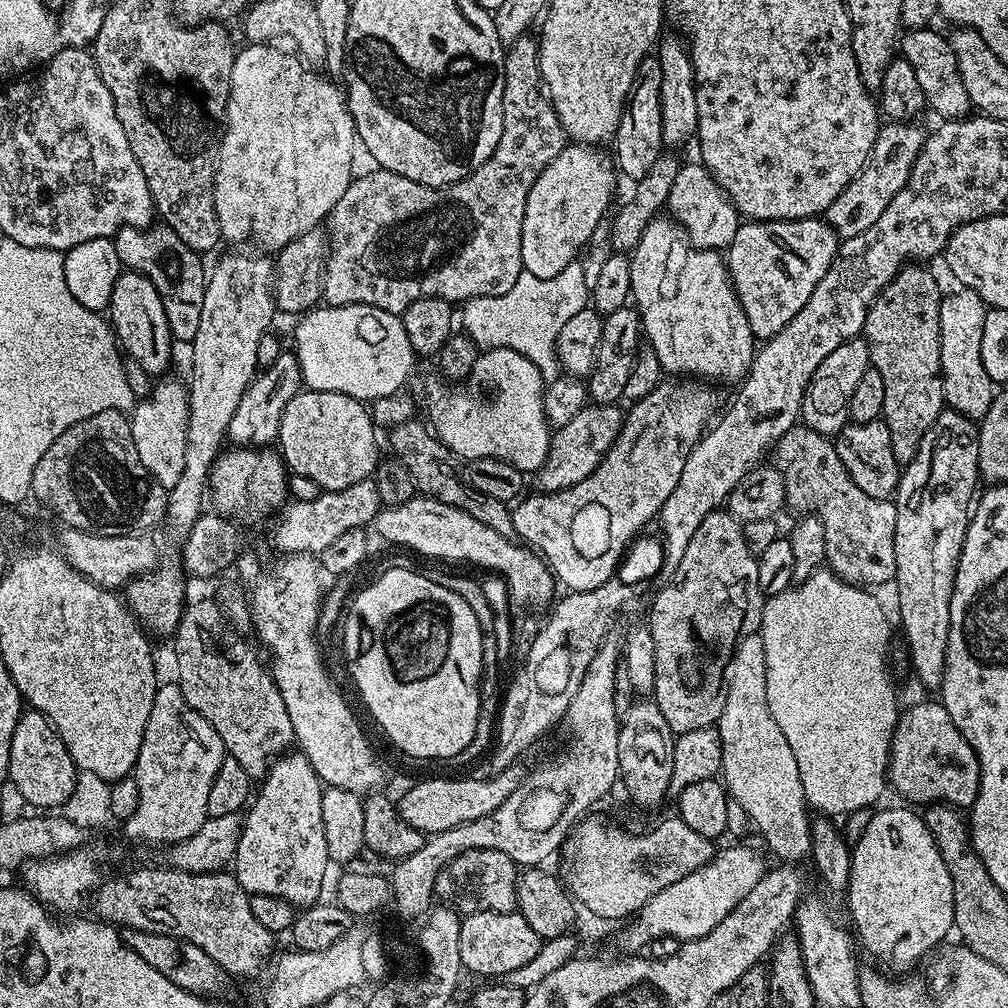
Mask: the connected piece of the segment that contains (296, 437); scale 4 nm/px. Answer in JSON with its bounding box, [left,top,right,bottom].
[278,390,378,492]

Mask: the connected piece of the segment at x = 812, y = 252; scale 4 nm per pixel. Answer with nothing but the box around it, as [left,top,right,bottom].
[726,218,838,342]

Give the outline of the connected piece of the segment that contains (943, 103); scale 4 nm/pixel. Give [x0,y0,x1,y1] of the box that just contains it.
[899,27,972,120]

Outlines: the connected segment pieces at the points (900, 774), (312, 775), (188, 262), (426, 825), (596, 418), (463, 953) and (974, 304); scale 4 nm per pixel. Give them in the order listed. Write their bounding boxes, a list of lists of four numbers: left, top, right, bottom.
[[890,703,980,810],[234,750,330,910],[114,222,206,341],[398,767,522,834],[534,403,625,493],[458,910,541,978],[938,286,994,422]]

